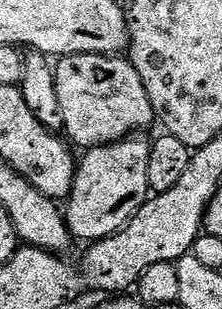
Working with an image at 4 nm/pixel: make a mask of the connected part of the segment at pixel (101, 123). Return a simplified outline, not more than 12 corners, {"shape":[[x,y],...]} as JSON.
{"shape":[[67,54],[54,79],[75,147],[155,125],[140,72],[113,54]]}

